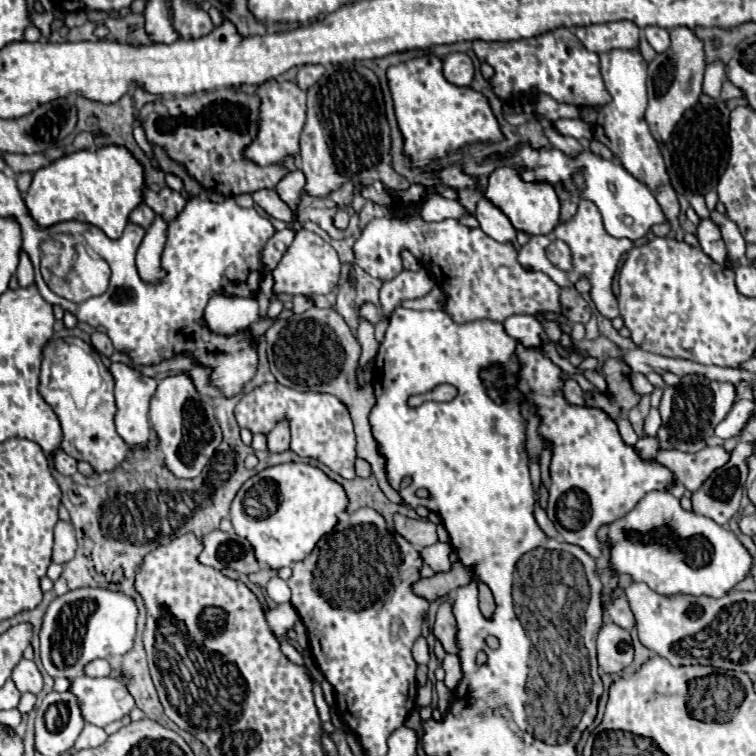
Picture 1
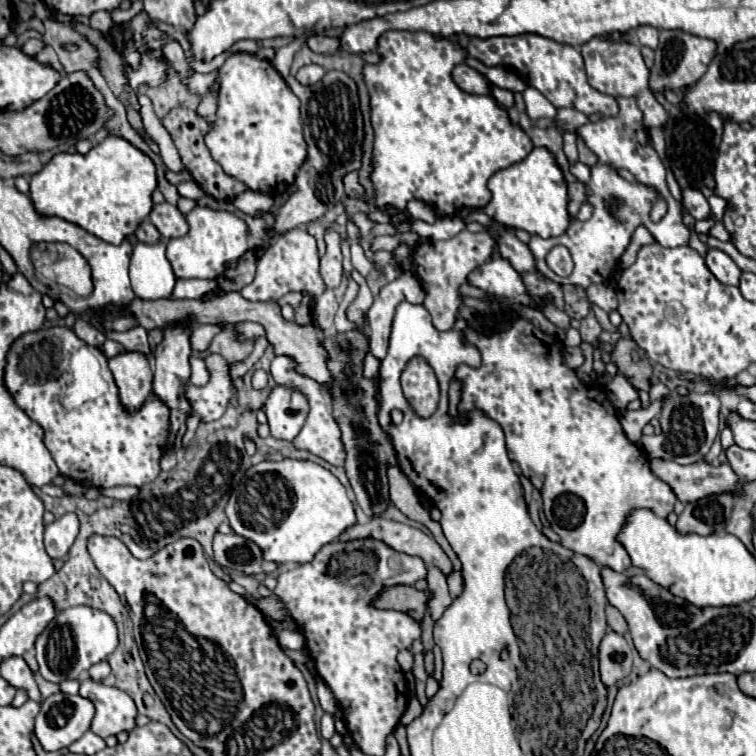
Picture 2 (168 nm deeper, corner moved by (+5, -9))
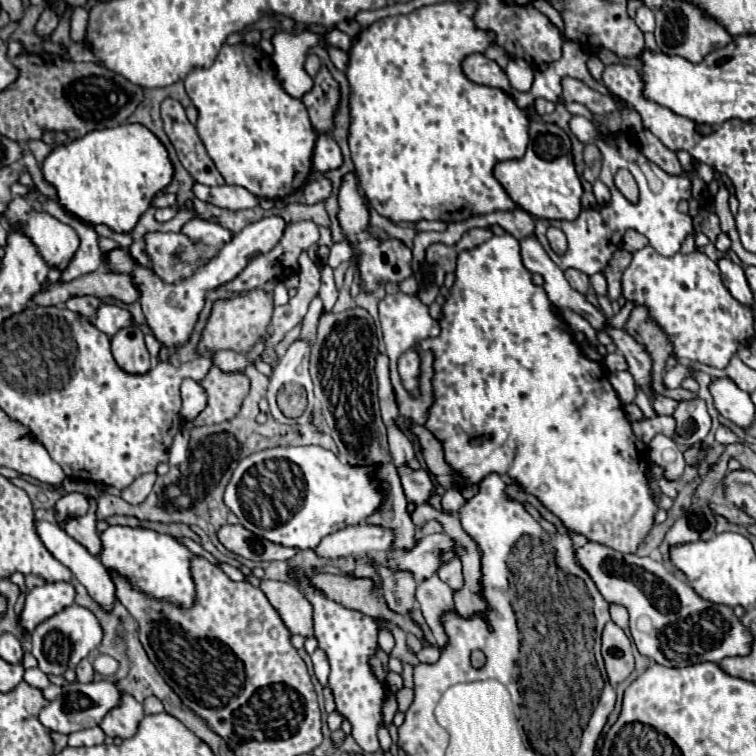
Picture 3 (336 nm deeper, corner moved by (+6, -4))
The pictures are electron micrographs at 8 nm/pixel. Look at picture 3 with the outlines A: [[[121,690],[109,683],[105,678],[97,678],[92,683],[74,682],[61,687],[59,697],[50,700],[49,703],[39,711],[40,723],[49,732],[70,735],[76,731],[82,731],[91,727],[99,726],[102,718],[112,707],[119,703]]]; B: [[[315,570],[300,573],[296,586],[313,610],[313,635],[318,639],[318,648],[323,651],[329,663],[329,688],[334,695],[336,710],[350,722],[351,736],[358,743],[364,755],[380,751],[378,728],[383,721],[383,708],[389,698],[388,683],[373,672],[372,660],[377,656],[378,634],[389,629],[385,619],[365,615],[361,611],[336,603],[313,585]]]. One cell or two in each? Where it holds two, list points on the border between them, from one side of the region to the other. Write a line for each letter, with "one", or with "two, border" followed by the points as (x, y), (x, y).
A: one
B: one

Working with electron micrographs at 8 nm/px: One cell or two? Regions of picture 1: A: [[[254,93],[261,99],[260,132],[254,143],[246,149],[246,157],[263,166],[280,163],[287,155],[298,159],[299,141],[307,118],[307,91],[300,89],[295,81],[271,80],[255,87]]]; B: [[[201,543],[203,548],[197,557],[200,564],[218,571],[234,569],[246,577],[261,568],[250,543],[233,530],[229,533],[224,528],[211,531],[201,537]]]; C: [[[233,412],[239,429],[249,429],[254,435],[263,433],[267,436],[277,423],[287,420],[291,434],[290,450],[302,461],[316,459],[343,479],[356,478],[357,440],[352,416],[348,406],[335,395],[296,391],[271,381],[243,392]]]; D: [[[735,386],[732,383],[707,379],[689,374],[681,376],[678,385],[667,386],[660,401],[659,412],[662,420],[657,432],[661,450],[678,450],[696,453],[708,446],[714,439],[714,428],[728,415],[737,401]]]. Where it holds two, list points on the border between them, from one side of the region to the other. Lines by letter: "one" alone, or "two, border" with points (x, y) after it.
A: one
B: one
C: one
D: one

